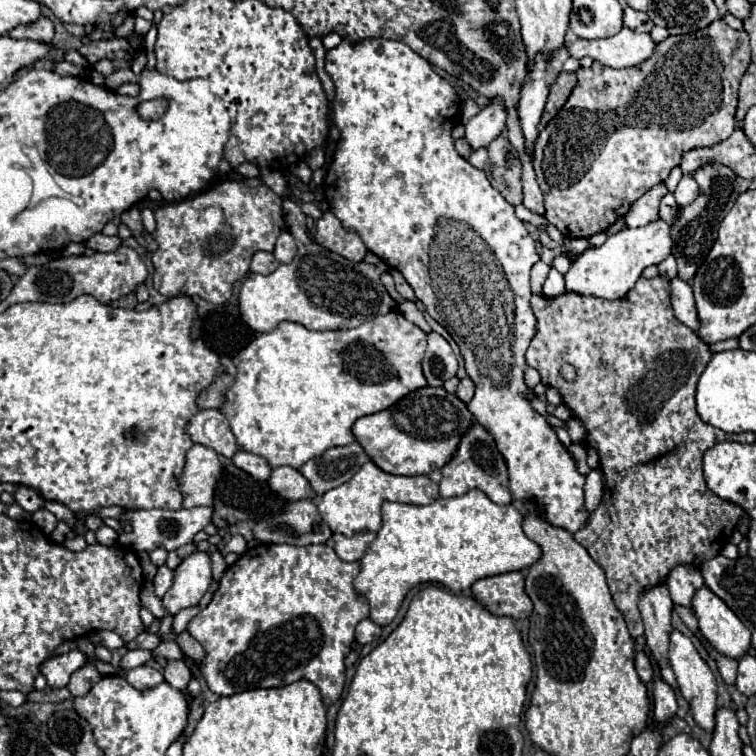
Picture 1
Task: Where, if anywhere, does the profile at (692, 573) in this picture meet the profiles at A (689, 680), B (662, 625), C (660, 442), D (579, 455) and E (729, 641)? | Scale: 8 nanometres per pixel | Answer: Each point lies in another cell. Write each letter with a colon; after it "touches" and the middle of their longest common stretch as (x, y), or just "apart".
A: apart
B: touches (669, 595)
C: touches (678, 565)
D: apart
E: touches (693, 597)

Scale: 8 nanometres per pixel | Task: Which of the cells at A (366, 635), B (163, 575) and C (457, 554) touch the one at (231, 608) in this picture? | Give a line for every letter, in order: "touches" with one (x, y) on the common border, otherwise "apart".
A: touches (356, 625)
B: apart
C: touches (357, 592)

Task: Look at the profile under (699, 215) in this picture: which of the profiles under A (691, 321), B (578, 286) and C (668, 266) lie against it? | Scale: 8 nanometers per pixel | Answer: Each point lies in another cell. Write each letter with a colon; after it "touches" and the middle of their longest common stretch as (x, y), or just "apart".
A: touches (683, 280)
B: touches (671, 240)
C: touches (675, 263)

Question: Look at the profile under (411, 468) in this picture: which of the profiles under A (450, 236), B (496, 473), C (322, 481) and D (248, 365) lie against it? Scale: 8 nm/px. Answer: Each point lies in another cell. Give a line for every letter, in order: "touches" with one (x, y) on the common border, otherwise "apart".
A: touches (469, 411)
B: touches (457, 444)
C: touches (363, 449)
D: touches (382, 409)

